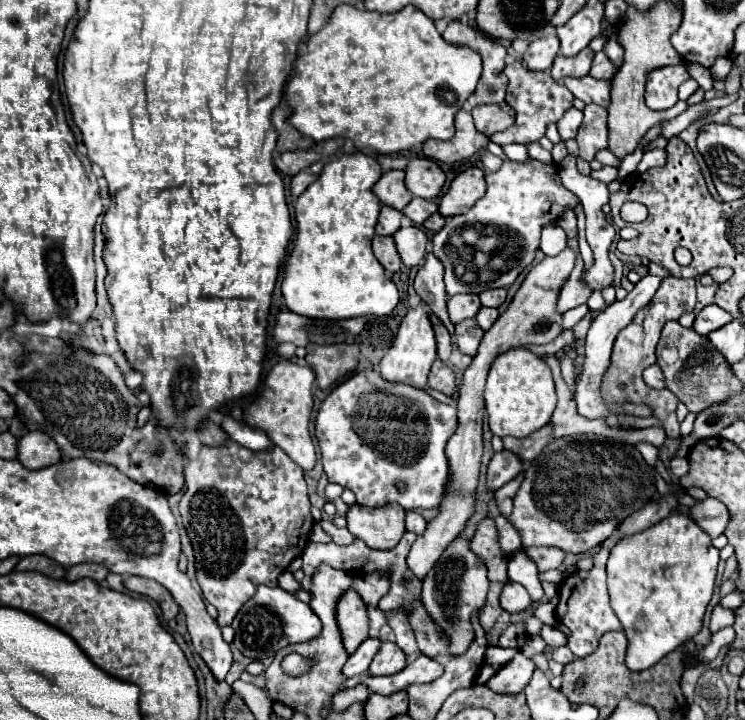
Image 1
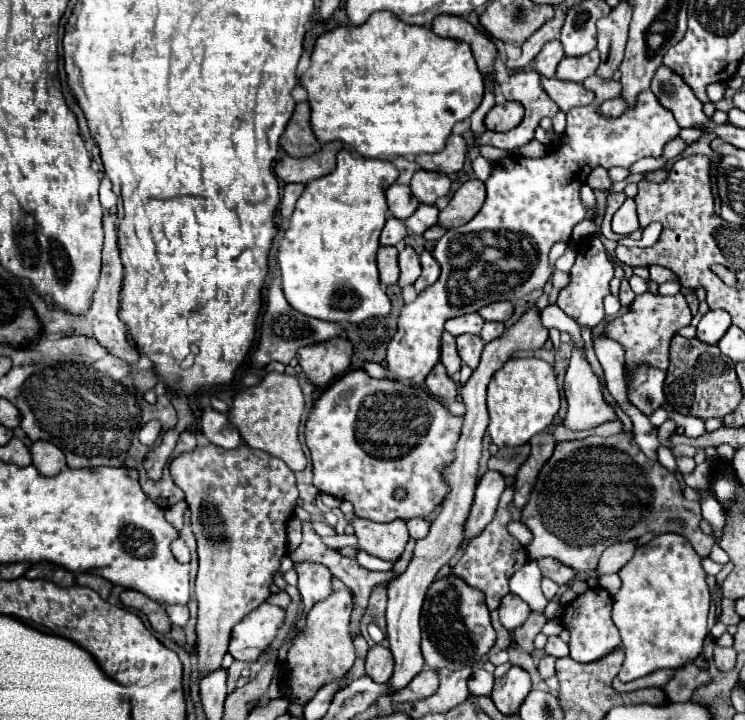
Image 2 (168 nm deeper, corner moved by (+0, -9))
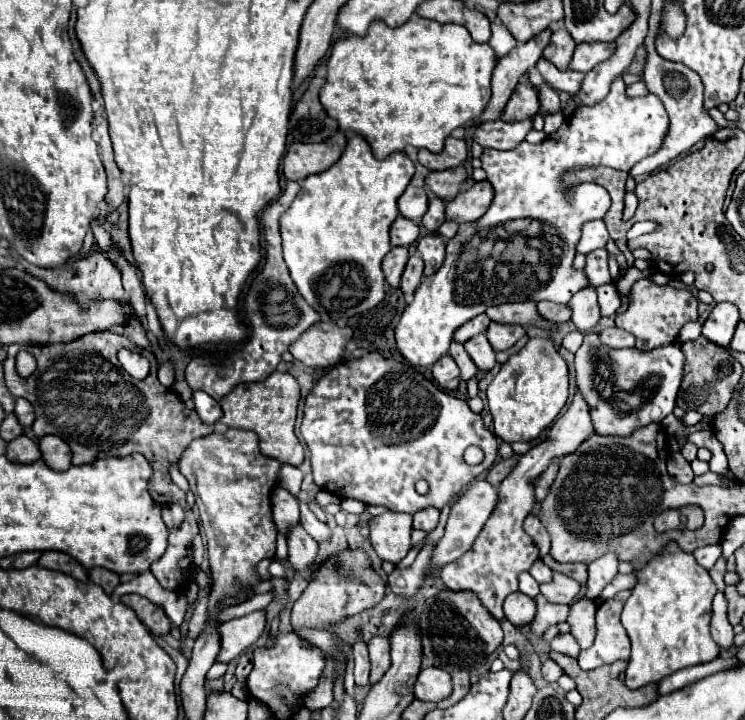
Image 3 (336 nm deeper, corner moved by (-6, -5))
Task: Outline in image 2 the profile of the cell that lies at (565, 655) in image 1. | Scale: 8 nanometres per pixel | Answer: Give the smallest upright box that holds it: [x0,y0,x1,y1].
[539,656,557,680]

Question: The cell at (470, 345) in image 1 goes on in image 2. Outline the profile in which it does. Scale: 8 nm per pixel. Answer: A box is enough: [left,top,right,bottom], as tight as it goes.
[457,334,485,368]

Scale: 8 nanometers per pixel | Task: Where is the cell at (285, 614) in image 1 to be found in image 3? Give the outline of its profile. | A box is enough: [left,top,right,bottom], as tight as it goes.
[217,610,265,664]

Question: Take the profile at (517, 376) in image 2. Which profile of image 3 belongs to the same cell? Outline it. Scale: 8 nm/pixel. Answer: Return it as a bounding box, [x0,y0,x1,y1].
[487,338,567,442]

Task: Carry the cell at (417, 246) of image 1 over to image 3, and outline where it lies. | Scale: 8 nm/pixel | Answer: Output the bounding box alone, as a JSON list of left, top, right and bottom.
[401,256,423,298]

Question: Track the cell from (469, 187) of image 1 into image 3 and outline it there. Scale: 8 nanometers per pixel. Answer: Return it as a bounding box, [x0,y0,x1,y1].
[447,180,493,224]

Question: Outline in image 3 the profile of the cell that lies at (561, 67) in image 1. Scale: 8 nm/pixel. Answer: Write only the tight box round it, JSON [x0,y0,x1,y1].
[569,42,615,74]

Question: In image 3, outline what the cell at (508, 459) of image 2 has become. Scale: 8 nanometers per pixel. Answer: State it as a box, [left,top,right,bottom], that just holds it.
[487,454,519,486]

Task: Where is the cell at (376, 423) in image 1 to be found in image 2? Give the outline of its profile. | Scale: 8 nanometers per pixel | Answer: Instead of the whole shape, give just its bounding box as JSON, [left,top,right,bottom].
[305,370,463,522]

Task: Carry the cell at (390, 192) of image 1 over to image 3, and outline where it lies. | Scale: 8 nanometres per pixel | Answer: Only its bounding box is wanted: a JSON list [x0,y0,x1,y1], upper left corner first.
[399,186,429,220]

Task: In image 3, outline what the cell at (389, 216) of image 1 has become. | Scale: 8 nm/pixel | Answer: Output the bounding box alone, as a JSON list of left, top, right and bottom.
[391,216,419,246]

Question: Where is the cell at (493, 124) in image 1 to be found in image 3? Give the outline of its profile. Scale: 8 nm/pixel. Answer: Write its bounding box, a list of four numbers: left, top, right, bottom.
[501,80,539,122]

